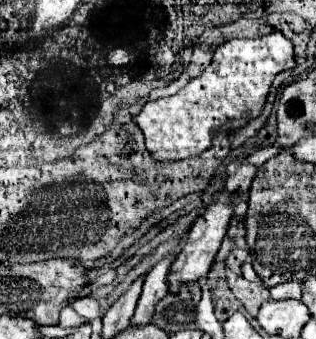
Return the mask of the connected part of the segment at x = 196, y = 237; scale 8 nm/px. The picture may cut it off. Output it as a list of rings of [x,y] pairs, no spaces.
[[[220,192],[220,194],[216,196],[216,200],[208,206],[206,214],[200,216],[200,218],[194,222],[194,226],[190,228],[188,238],[184,240],[180,254],[176,256],[176,260],[174,260],[172,266],[170,266],[170,278],[168,278],[168,282],[170,282],[170,292],[172,292],[172,294],[178,294],[180,288],[186,286],[186,282],[198,282],[200,278],[204,278],[204,276],[208,274],[208,270],[210,270],[210,266],[212,266],[212,262],[214,262],[214,256],[216,256],[218,250],[220,250],[222,238],[226,236],[228,222],[230,222],[230,218],[232,218],[232,206],[230,206],[232,198],[234,198],[234,196],[232,196],[232,194],[228,196],[228,192]]]

